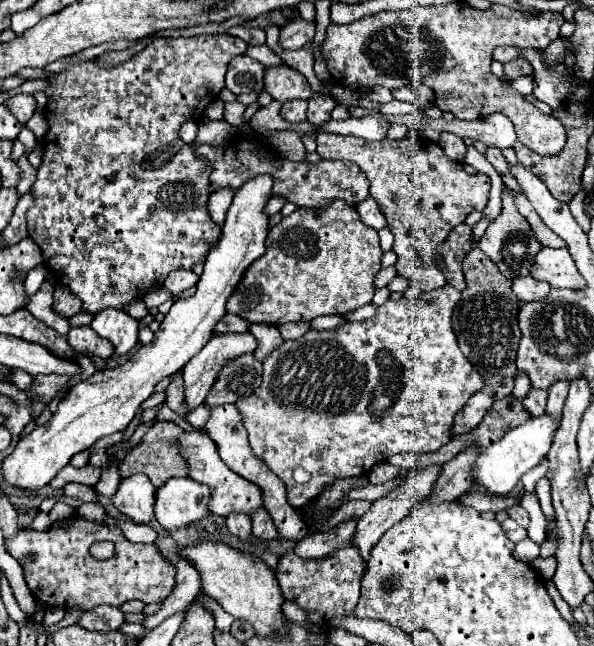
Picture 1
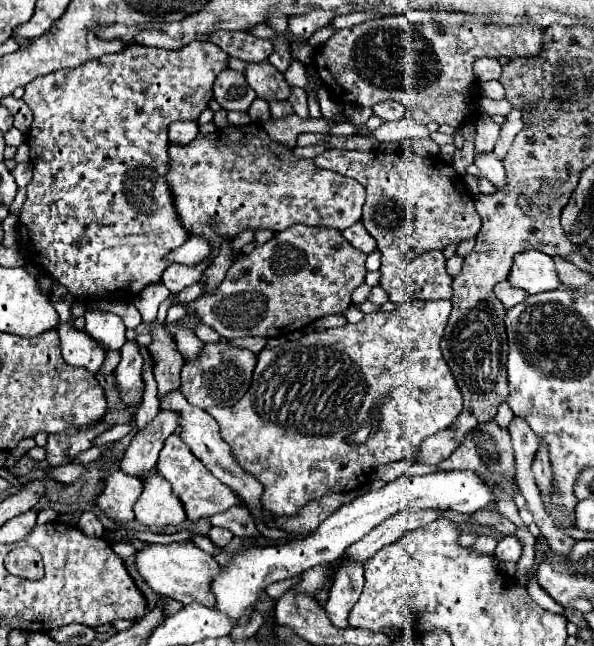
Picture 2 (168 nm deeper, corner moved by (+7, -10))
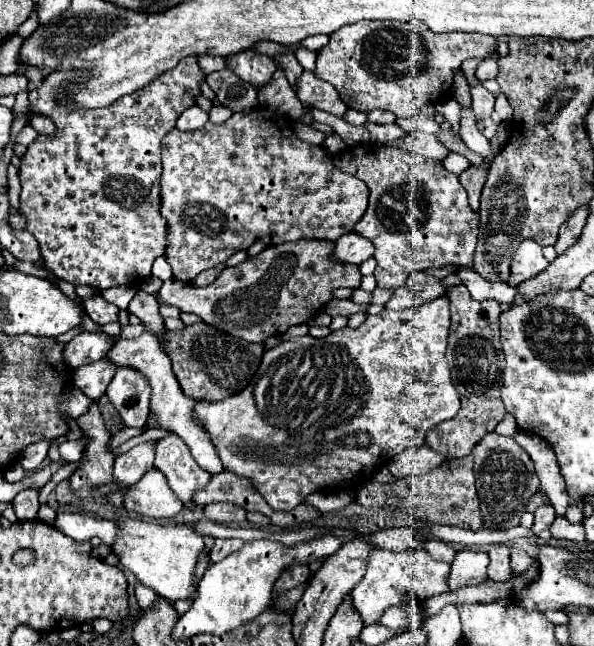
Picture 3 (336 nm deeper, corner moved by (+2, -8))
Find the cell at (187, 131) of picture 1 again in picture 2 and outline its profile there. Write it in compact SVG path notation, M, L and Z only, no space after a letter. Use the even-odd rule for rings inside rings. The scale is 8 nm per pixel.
M197 120L173 122L173 124L169 126L169 140L171 140L171 142L189 144L191 140L195 140L197 134L199 134L199 124L197 124Z

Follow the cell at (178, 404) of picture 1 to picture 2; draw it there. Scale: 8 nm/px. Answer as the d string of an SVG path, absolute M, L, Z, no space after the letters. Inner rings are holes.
M159 320L145 322L151 334L151 344L147 346L151 358L153 358L153 374L159 384L159 394L163 396L165 392L177 390L179 388L179 372L183 366L183 356L177 350L175 340L169 340L165 336L165 324Z

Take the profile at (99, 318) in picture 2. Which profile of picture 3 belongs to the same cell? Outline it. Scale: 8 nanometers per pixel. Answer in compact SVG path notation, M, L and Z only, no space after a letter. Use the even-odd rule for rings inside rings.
M96 294L94 298L84 300L84 310L86 310L86 314L88 314L96 324L100 324L100 326L110 324L110 322L118 322L118 312L120 312L120 308L114 306L114 304L110 304L110 302L106 302L100 294Z

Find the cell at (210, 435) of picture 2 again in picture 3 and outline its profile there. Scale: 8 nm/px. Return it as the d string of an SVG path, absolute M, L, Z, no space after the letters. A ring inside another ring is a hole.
M146 330L140 338L134 338L134 340L124 340L120 338L108 352L108 360L116 362L118 366L132 366L136 370L140 370L150 386L152 386L152 410L150 410L150 420L154 422L154 428L166 428L170 432L176 432L184 442L186 446L190 448L194 460L210 474L222 474L224 472L224 466L220 462L220 456L218 456L218 450L214 448L214 444L210 442L210 436L208 436L208 430L194 418L194 408L196 408L196 400L188 398L174 372L172 372L172 364L170 364L170 358L162 352L158 340Z

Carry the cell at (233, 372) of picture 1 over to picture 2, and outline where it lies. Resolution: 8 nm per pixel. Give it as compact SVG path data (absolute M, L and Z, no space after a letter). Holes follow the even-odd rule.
M227 340L205 342L201 354L193 360L185 360L181 368L181 394L203 410L211 406L233 406L243 398L251 386L251 374L257 364L257 356L251 350L229 346Z

